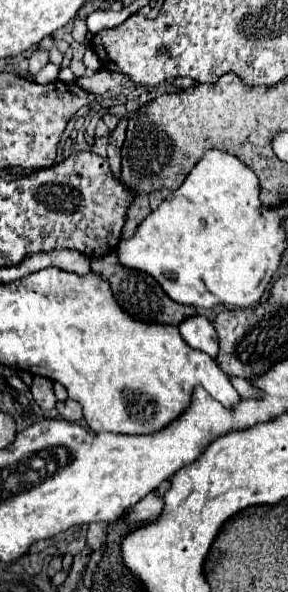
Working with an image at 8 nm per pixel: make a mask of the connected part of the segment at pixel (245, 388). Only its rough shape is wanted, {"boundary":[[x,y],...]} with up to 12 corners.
{"boundary":[[231,377],[241,397],[261,397],[261,391],[251,381]]}

